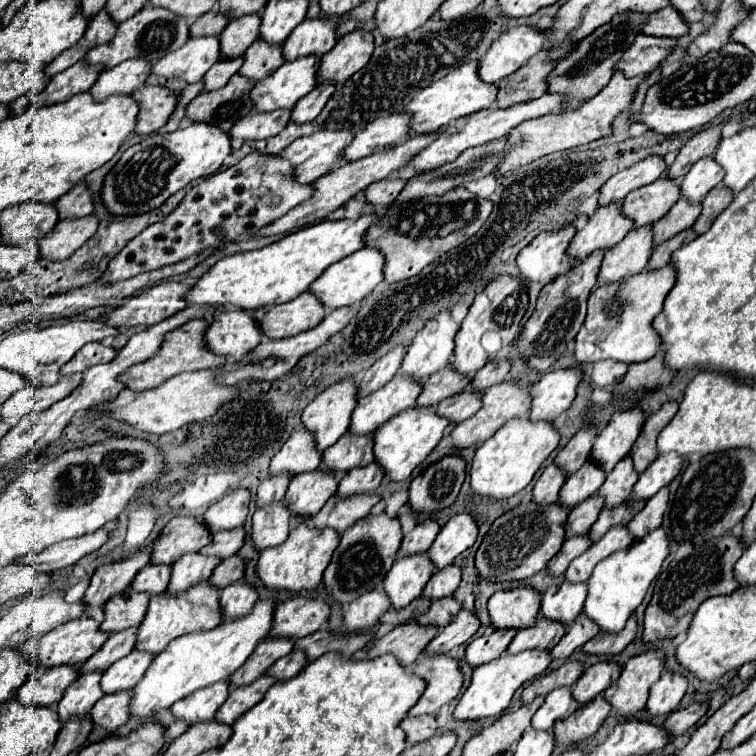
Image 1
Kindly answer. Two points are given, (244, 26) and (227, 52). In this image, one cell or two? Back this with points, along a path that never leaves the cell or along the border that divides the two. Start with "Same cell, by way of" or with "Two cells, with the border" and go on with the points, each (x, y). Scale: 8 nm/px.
Same cell, by way of (238, 40)

